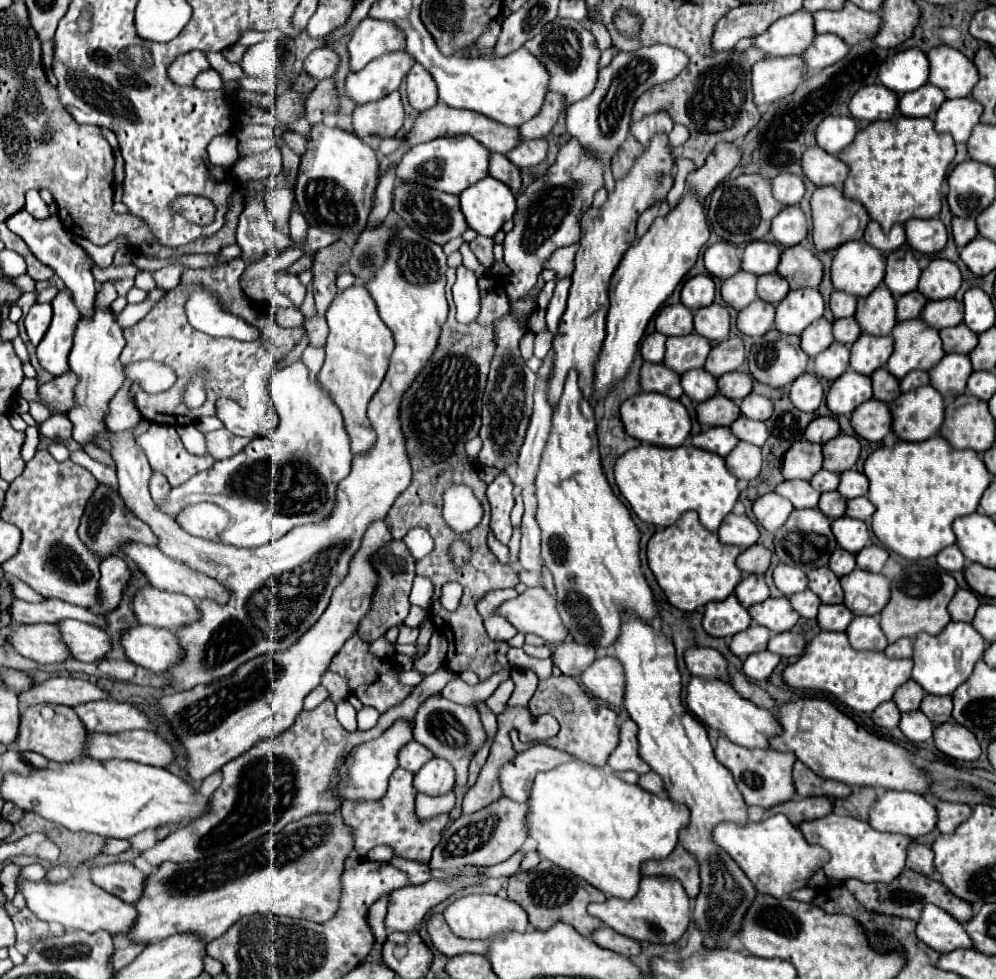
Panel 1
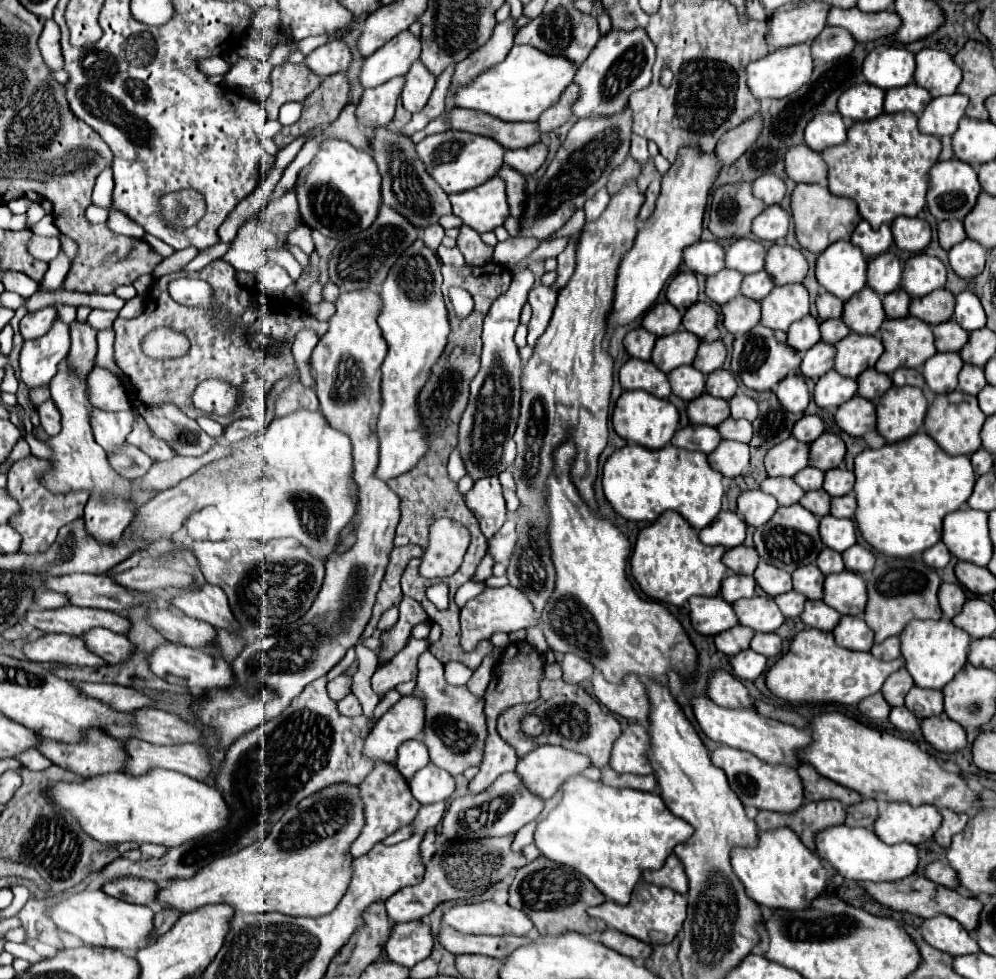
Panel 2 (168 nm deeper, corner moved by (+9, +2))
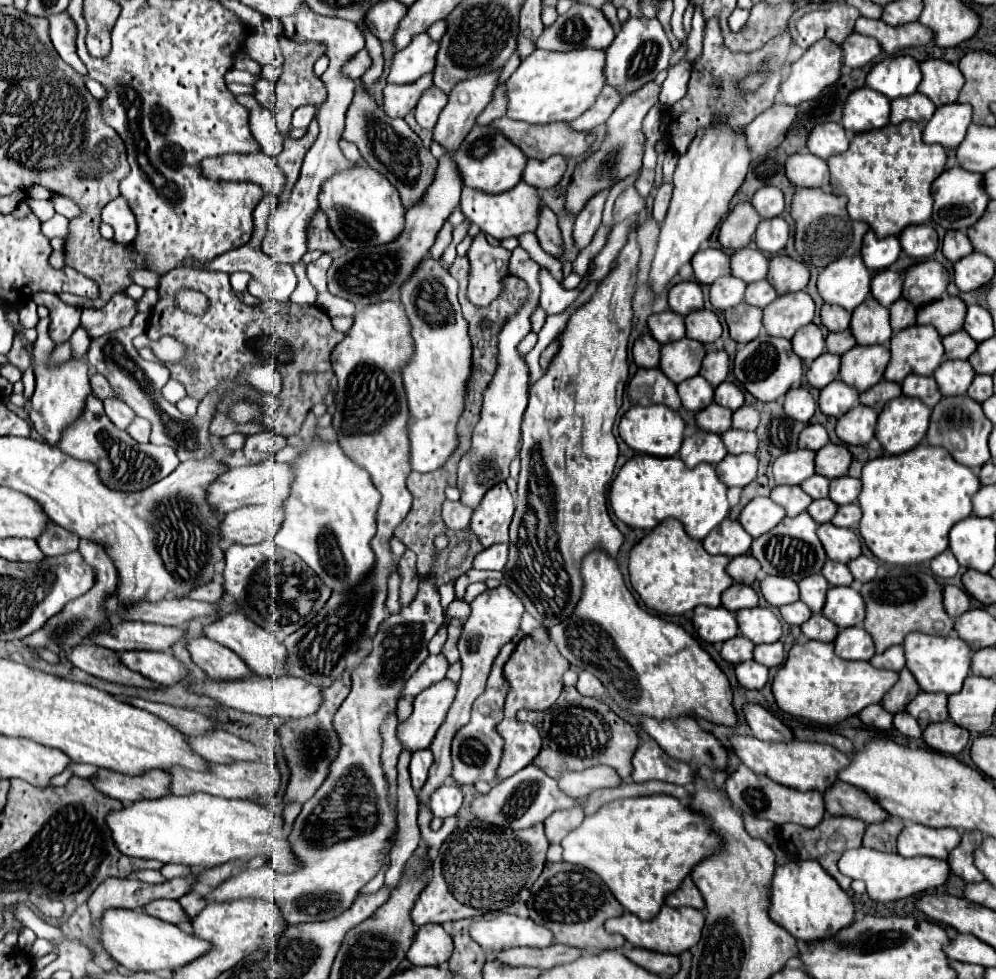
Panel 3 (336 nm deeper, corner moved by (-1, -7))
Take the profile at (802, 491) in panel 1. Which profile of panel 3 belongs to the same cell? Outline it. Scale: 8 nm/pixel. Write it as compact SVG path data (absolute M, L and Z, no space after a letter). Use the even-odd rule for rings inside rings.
M780 485L774 487L770 493L770 499L778 505L782 505L786 509L788 517L796 517L802 511L806 511L806 507L812 503L810 495L806 495L798 485Z

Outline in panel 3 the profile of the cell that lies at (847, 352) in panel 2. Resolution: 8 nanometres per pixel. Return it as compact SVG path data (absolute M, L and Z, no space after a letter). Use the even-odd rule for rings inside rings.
M856 345L842 355L840 379L862 393L882 379L888 361L890 361L890 349L886 345L876 347Z

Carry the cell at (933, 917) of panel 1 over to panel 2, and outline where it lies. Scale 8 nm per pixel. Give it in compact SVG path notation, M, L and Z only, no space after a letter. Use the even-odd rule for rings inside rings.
M934 916L924 920L922 938L936 950L948 952L952 956L980 952L980 946L978 942L974 942L974 936L948 916Z

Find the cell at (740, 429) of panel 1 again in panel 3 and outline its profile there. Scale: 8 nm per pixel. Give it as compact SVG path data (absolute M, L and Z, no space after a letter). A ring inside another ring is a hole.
M732 429L726 431L722 435L726 451L740 455L740 453L756 453L758 449L758 437L754 431L740 431L740 429Z

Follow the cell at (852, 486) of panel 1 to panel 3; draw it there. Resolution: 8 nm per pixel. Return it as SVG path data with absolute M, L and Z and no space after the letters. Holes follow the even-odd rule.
M838 477L834 481L830 481L830 499L836 503L836 505L848 505L852 501L858 499L860 495L860 479L854 479L854 477Z

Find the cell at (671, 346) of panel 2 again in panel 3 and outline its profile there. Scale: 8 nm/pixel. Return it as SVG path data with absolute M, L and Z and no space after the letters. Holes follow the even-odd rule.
M684 337L676 343L662 345L660 369L664 371L664 375L668 375L668 379L672 379L678 385L684 379L698 375L704 355L706 349L702 343Z

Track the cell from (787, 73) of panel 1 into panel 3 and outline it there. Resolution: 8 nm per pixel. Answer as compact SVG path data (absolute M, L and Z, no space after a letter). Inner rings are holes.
M820 39L806 53L792 63L788 79L780 85L780 101L786 105L800 105L816 97L824 87L840 77L842 51L840 45Z

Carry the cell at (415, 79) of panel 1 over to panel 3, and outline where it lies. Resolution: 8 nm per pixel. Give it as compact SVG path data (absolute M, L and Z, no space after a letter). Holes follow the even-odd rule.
M434 85L428 87L428 89L422 93L422 97L420 97L420 101L418 101L416 109L414 109L418 125L420 125L422 129L432 129L432 127L436 125L436 119L438 119L440 111L444 109L446 101L448 101L448 95L446 95L444 91L440 91L440 89L434 87Z

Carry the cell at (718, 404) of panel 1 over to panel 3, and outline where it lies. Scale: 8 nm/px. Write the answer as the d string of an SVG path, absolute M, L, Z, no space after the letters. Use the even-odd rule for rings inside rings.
M712 403L706 409L696 413L696 425L702 431L710 431L710 433L722 435L732 427L732 411L728 407Z

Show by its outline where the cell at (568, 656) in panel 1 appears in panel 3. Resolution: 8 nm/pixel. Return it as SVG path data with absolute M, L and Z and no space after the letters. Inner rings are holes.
M582 671L582 673L578 675L576 689L578 689L580 695L584 695L584 697L596 697L596 699L602 697L602 693L606 691L604 685L600 683L600 679L596 679L590 671Z

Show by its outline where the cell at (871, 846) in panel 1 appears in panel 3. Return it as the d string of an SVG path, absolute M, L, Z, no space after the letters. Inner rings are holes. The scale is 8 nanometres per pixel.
M858 847L858 849L848 849L842 853L838 861L838 869L848 875L850 879L862 879L866 883L866 893L874 901L896 901L902 897L918 895L926 889L944 885L948 879L948 861L944 859L934 859L934 857L912 857L906 859L898 853L884 853L868 847Z

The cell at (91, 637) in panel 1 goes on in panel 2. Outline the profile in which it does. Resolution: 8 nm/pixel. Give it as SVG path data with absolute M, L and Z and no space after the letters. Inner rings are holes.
M106 628L90 630L82 636L82 640L94 654L104 658L108 664L122 664L130 660L136 650L136 646L124 634L116 634Z

